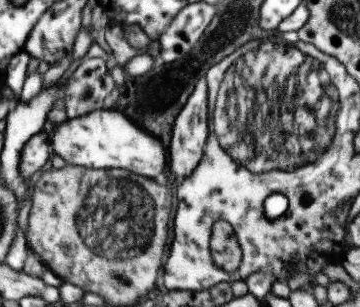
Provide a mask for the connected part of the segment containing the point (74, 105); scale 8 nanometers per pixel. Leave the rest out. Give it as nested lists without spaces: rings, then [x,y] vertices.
[[[83,58],[83,62],[69,77],[65,87],[65,113],[68,119],[103,109],[105,98],[116,87],[115,81],[105,66],[107,60]]]

